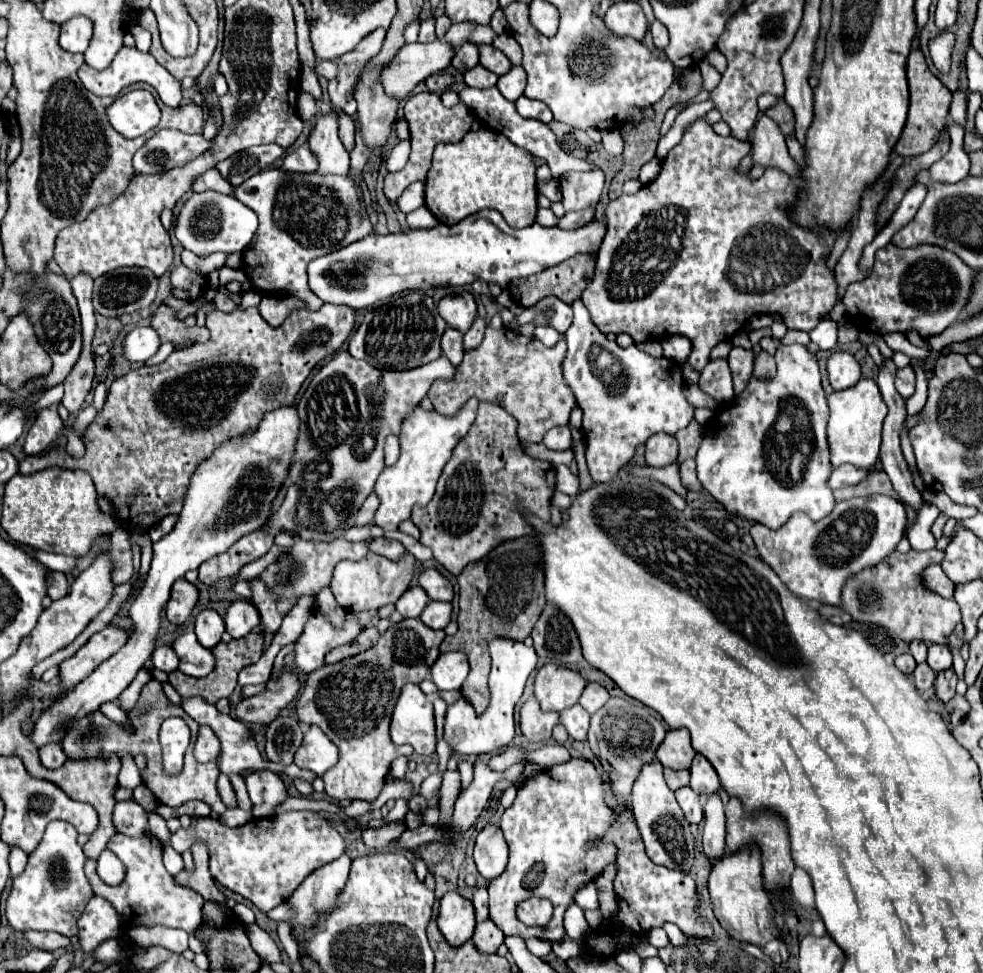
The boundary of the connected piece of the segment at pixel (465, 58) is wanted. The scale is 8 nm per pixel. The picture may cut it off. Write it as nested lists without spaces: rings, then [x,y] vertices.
[[[464,43],[464,45],[456,51],[456,55],[454,55],[454,59],[452,59],[452,67],[454,67],[456,71],[460,71],[460,73],[466,73],[466,71],[472,69],[476,63],[478,63],[478,47],[476,47],[474,43]]]

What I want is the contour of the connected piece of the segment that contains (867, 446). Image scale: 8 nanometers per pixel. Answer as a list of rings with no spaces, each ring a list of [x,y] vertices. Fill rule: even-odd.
[[[860,379],[848,391],[834,391],[828,397],[828,407],[830,407],[830,419],[828,419],[826,435],[828,435],[832,465],[850,463],[862,469],[872,469],[872,465],[878,461],[882,423],[888,413],[876,381]]]

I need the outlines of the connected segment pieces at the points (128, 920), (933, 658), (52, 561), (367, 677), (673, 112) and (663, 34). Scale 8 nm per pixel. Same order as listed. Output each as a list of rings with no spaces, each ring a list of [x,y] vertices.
[[[114,835],[108,843],[108,849],[118,855],[118,859],[126,865],[126,877],[120,885],[106,885],[96,873],[96,861],[86,861],[86,877],[94,889],[94,895],[108,899],[122,917],[122,925],[166,925],[166,927],[189,928],[194,932],[203,920],[202,908],[204,899],[188,887],[174,885],[174,879],[162,865],[162,843],[154,835],[144,837],[126,837]]]
[[[930,645],[928,647],[928,659],[926,659],[926,663],[936,673],[940,673],[940,671],[952,667],[952,653],[950,653],[950,649],[946,645]]]
[[[34,551],[36,553],[36,559],[52,569],[52,571],[62,571],[62,573],[68,573],[74,569],[74,557],[66,557],[66,555],[56,555],[56,553],[46,553],[46,551]]]
[[[402,619],[400,623],[394,623],[388,627],[386,633],[380,635],[378,643],[372,649],[366,649],[364,653],[346,657],[340,663],[334,665],[324,665],[316,671],[312,671],[298,695],[298,719],[306,725],[318,725],[324,735],[330,737],[332,743],[336,743],[338,751],[340,751],[340,759],[338,763],[328,769],[322,775],[322,781],[326,785],[326,795],[330,799],[336,801],[344,801],[344,799],[362,799],[362,801],[376,801],[388,771],[390,771],[390,763],[400,757],[406,755],[410,757],[414,753],[412,747],[408,745],[394,745],[390,739],[390,717],[394,711],[394,705],[400,697],[400,691],[406,683],[422,683],[430,671],[430,667],[434,665],[434,661],[438,659],[440,651],[440,643],[444,639],[444,631],[432,631],[430,627],[426,627],[420,619]]]
[[[678,103],[678,105],[674,105],[668,113],[666,113],[666,117],[664,117],[664,123],[662,123],[662,129],[660,129],[660,133],[664,135],[670,127],[672,127],[672,123],[674,123],[674,119],[676,119],[676,115],[682,111],[686,107],[686,103]]]
[[[654,21],[650,25],[650,31],[652,31],[652,37],[654,37],[654,45],[658,49],[664,49],[668,45],[668,29],[664,25],[660,25],[660,21]]]

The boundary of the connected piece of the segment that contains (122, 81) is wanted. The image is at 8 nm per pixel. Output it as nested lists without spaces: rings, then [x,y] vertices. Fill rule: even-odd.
[[[122,47],[118,51],[118,55],[114,57],[112,65],[108,69],[104,69],[104,71],[96,71],[96,69],[92,69],[88,65],[82,65],[80,71],[78,71],[78,77],[80,77],[82,85],[88,91],[92,91],[94,95],[100,95],[100,97],[104,97],[104,95],[116,97],[124,87],[142,81],[142,83],[152,85],[158,91],[162,103],[168,105],[168,107],[178,107],[180,105],[180,99],[182,99],[182,95],[180,95],[180,81],[174,79],[150,53],[142,53],[136,47]]]

